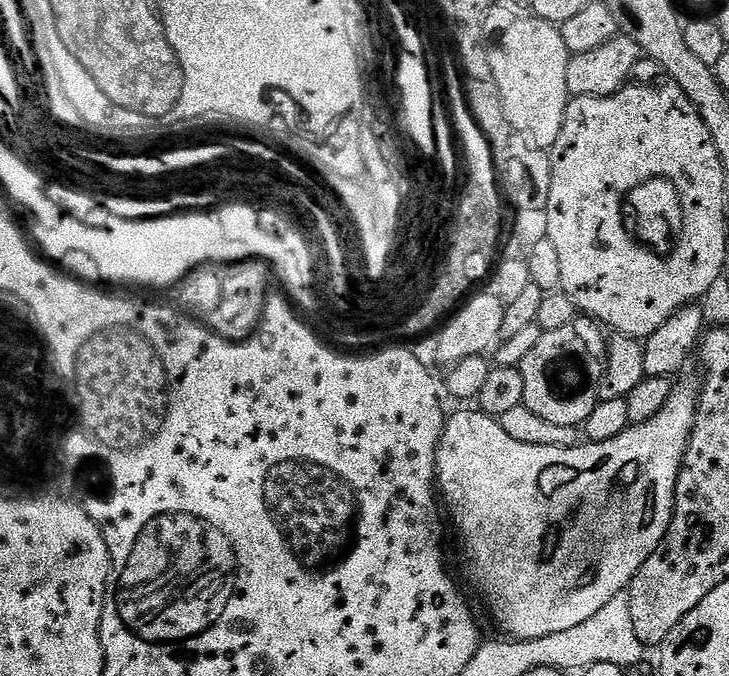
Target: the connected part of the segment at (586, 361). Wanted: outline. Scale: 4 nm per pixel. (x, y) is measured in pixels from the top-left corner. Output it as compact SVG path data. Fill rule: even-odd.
M578 318L570 326L544 332L538 346L526 354L519 366L526 390L523 407L554 426L583 426L600 400L600 385L608 354L601 325L591 318Z

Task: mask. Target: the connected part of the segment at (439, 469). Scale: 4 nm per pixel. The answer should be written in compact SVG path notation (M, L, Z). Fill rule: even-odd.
M677 383L672 389L669 400L660 413L654 414L648 421L642 424L632 424L622 434L618 434L618 438L607 440L606 442L598 442L597 444L591 442L581 443L575 448L559 448L558 446L534 446L533 444L523 444L517 442L515 438L510 438L510 434L506 434L506 430L502 430L499 419L493 418L479 410L473 412L456 412L447 417L444 433L440 439L440 445L436 451L436 482L438 485L439 495L442 497L442 504L448 507L448 516L452 519L452 528L456 531L456 536L460 539L460 556L464 559L464 572L468 575L468 580L481 592L482 595L488 599L488 608L492 611L492 616L496 619L496 624L501 628L503 635L508 638L515 638L517 640L533 640L534 638L546 638L550 634L562 634L562 630L574 630L574 626L582 626L582 622L586 622L589 618L594 618L594 614L598 614L598 610L602 610L602 606L606 606L606 602L610 602L610 598L614 598L619 592L627 589L629 582L634 578L634 574L638 574L638 570L642 566L642 562L646 562L648 553L652 551L654 545L663 537L667 524L672 521L672 507L676 504L676 482L680 467L684 461L684 454L686 446L690 440L692 427L696 421L696 402L698 399L698 388L694 383L679 384Z

